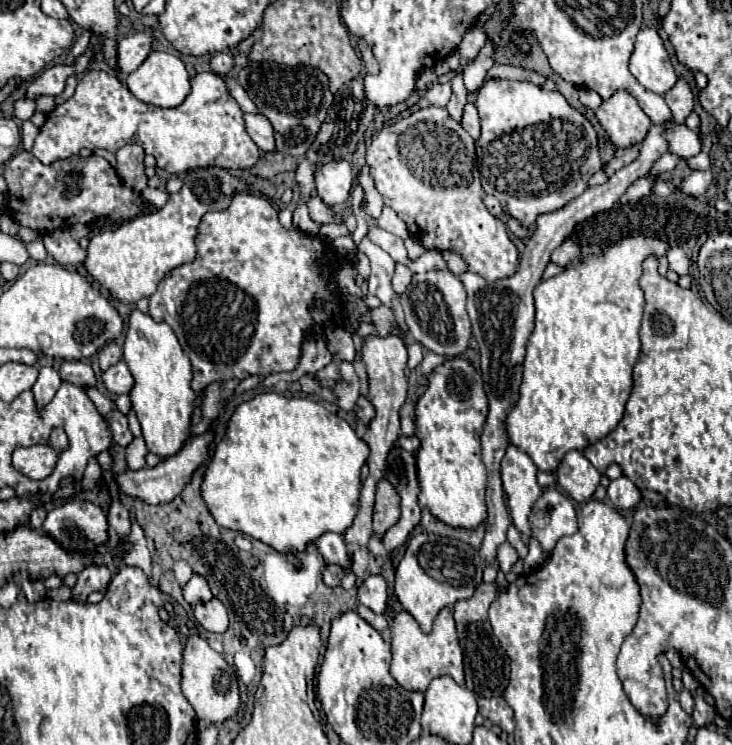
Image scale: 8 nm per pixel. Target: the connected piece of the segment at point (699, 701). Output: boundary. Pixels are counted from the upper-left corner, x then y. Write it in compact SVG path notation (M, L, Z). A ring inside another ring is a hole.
M697 693L693 694L693 699L695 706L691 715L692 726L696 728L707 726L716 714L715 709L710 706L703 697L697 695Z

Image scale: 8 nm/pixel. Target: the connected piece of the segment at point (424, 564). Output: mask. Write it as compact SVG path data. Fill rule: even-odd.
M429 532L415 534L405 550L403 560L395 572L395 594L403 608L417 620L423 632L429 632L437 612L445 606L453 606L457 600L473 596L477 584L481 584L481 558L479 552L455 538L435 536Z

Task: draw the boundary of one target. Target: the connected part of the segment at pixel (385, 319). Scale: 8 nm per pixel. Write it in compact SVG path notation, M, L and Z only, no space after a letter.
M379 306L379 308L369 308L365 314L361 314L361 322L367 322L367 324L373 324L375 330L385 336L389 334L391 326L393 326L393 312L391 308L387 306Z

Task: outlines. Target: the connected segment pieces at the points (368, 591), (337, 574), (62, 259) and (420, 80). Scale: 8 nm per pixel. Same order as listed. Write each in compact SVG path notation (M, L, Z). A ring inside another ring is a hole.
M367 576L357 588L357 600L371 608L375 614L383 614L387 606L387 584L383 576Z
M329 564L327 568L325 568L325 572L323 572L323 582L327 584L327 586L331 586L331 588L335 588L335 586L339 586L341 584L341 578L345 576L345 568L343 566L337 566L337 564Z
M57 228L49 234L43 234L43 244L47 252L63 266L81 264L85 260L85 248L79 246L67 232L67 228Z
M423 68L419 74L417 74L417 78L415 78L415 90L425 90L429 84L433 84L433 82L437 82L437 74L435 74L435 70L433 68Z

